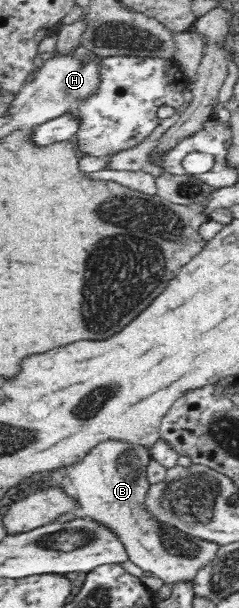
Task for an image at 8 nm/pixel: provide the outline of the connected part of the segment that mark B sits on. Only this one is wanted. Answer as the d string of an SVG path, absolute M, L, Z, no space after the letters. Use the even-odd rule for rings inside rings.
M117 438L105 440L69 468L69 480L77 488L78 506L84 516L113 529L128 548L132 563L169 584L192 585L197 573L217 559L221 545L159 525L145 512L142 504L150 483L146 468L151 459L152 454L145 445Z

